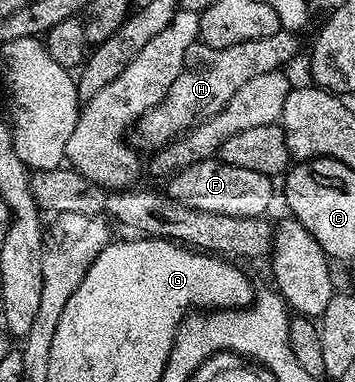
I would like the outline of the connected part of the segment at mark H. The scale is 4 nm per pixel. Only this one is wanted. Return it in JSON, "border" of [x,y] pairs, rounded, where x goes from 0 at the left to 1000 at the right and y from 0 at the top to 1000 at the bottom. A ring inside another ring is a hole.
{"border":[[[794,81],[741,102],[662,113],[662,123],[594,123],[563,113],[541,118],[515,154],[515,186],[504,186],[493,217],[482,217],[482,238],[470,238],[459,262],[392,309],[363,340],[363,377],[400,403],[420,406],[496,359],[530,348],[544,330],[594,312],[594,301],[639,280],[651,249],[662,249],[662,238],[673,238],[696,207],[718,207],[718,196],[803,175],[792,170],[808,168],[837,139],[837,102],[837,86]]]}

